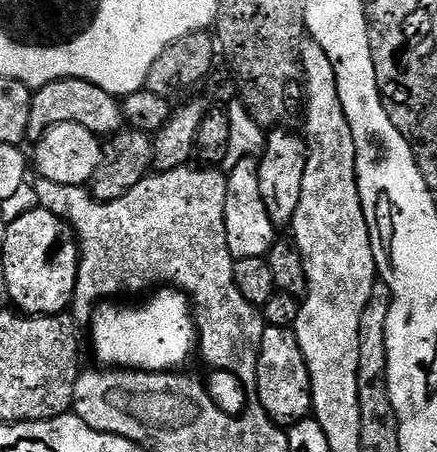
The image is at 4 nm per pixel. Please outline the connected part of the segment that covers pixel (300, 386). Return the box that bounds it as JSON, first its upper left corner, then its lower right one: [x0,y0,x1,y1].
[256,326,314,427]

